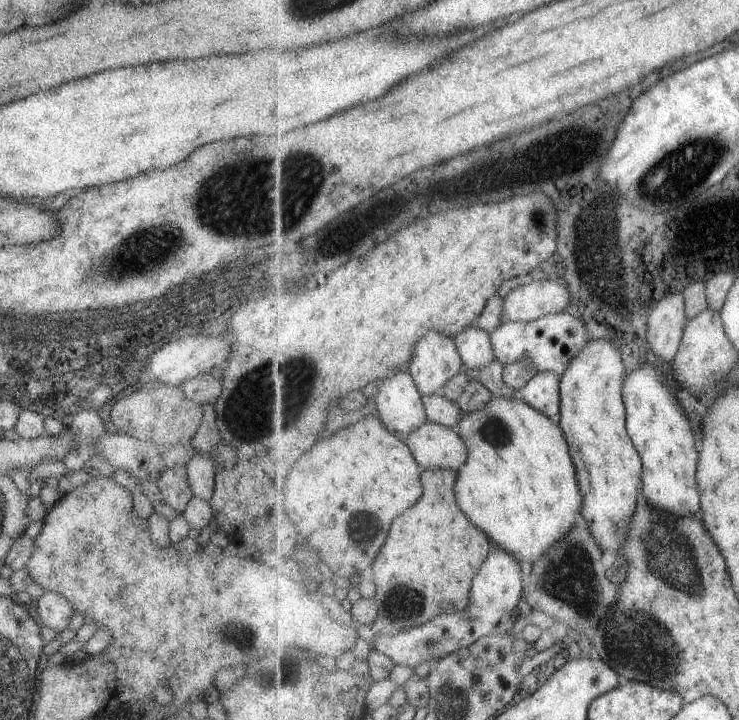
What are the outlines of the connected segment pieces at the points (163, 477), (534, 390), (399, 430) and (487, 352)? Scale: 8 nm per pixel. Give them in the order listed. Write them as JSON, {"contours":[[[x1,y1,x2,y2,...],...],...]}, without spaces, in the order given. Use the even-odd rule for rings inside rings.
{"contours":[[[173,466,163,470,157,476,155,486,159,489,162,503,172,508,177,516,182,515,187,502,192,498,184,466]],[[553,370,540,372,519,391,518,395,549,418,561,416,561,380,562,377]],[[408,369,381,380,372,398,376,415,399,436,405,437,428,422,424,396]],[[469,326,454,338,461,352,465,368,485,368,487,364,496,360,491,335,487,330]]]}

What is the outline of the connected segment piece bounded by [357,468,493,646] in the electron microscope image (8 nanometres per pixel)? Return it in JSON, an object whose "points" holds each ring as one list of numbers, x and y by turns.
{"points":[[427,468,423,470,422,482,425,486,425,498,407,510,393,522,393,530,389,534,389,542,385,542,385,550,377,556,372,565,375,570,377,584,377,606,379,618,369,625,357,625,361,638,371,646,373,640,381,634,397,634,401,630,409,630,413,626,421,626,433,618,445,613,455,613,469,606,474,579,492,550,492,541,483,530,459,506,455,498,458,472,447,468]]}

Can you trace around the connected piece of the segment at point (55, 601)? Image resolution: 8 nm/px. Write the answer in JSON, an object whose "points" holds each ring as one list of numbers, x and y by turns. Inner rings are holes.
{"points":[[44,592,39,596,31,605,31,610,38,625,51,628,55,632,67,629,74,613,69,602,65,602,63,596,53,592]]}

